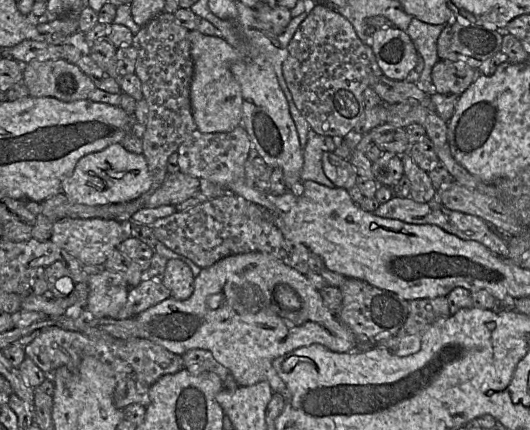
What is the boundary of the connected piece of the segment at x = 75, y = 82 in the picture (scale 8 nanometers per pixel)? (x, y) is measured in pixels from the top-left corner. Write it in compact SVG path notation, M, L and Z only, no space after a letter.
M63 59L31 61L22 65L23 80L32 97L54 97L65 102L90 100L91 93L96 89L93 81L76 64Z

